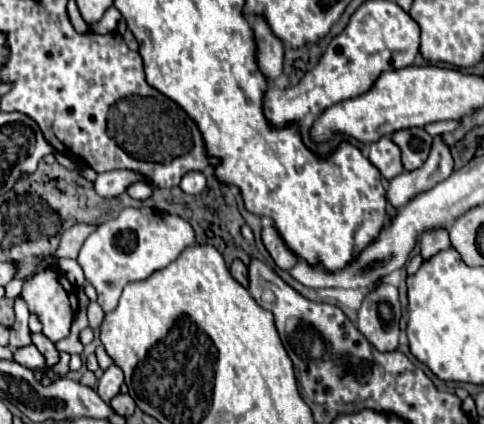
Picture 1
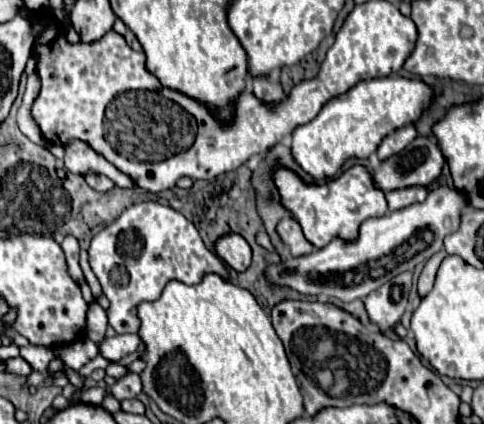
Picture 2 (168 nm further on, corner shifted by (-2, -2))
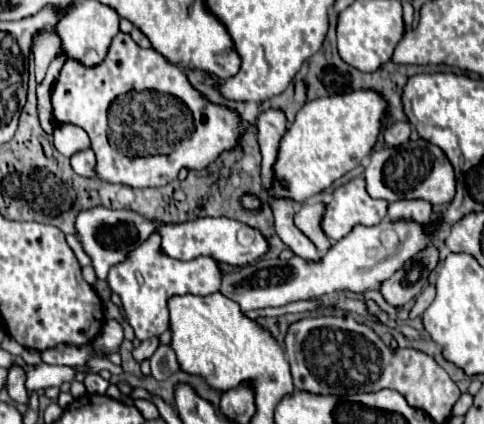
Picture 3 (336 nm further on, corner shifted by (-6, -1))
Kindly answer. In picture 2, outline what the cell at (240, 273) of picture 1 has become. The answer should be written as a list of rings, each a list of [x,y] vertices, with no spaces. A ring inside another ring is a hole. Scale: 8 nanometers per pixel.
[[[226,233],[216,239],[214,249],[216,249],[216,255],[220,255],[234,271],[242,273],[248,269],[252,259],[252,249],[242,235]]]

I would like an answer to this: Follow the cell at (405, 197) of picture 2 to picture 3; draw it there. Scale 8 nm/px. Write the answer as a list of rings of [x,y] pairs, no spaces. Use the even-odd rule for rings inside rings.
[[[396,200],[388,206],[390,220],[416,220],[426,222],[432,216],[432,204],[426,200]]]

